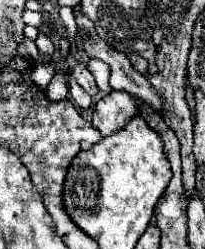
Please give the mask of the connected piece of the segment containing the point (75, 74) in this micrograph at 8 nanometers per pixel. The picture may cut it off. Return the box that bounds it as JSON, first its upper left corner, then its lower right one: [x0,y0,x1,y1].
[71,63,99,97]

